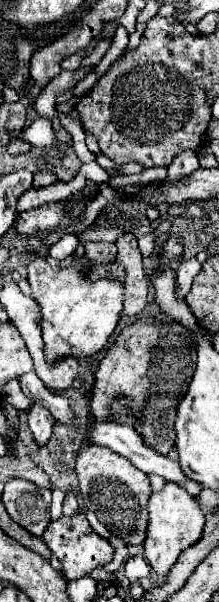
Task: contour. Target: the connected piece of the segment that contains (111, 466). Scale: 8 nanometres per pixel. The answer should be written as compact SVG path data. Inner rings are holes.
M83 444L75 454L75 470L79 476L81 508L93 510L105 528L123 538L129 546L137 546L145 540L147 524L147 498L151 496L149 476L133 466L127 458L117 456L109 448L97 444Z

